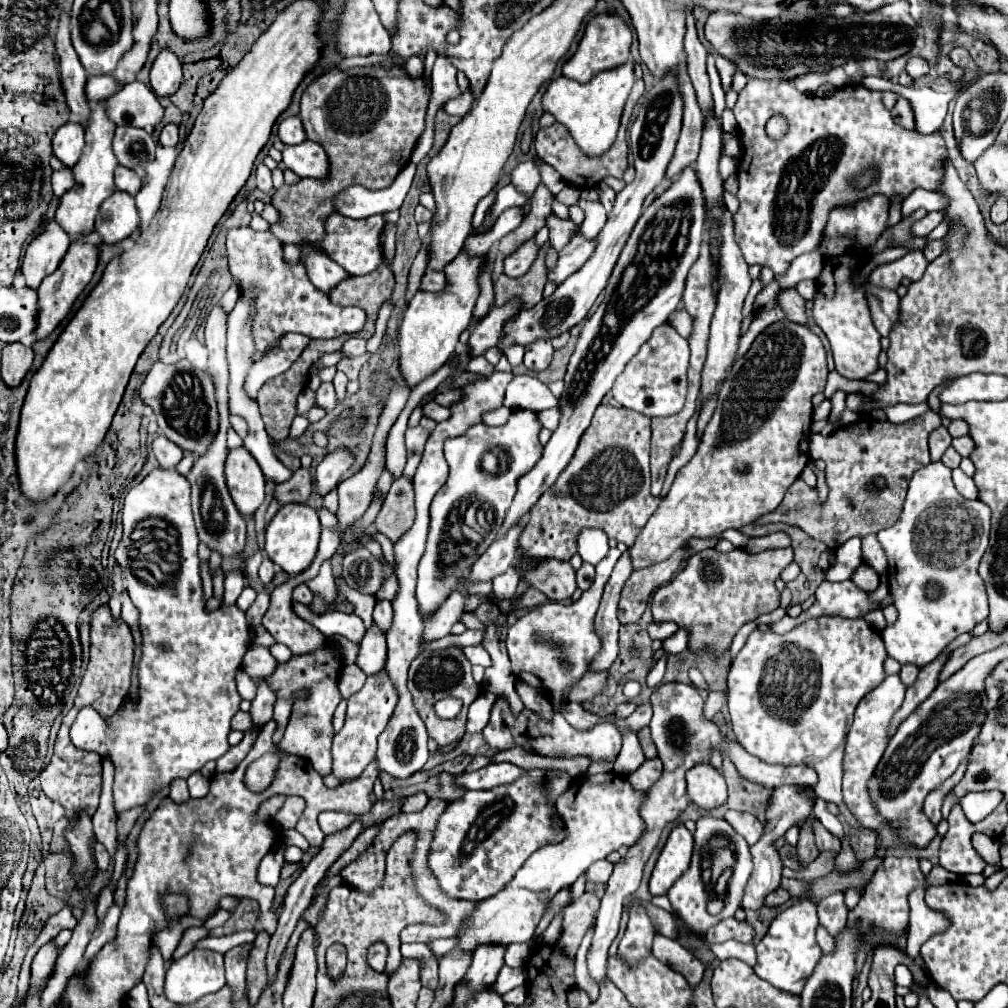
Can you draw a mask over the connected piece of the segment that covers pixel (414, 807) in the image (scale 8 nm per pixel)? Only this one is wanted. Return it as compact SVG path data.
M415 792L415 794L409 794L401 800L401 808L399 808L399 814L407 814L407 812L419 812L425 808L425 804L429 802L429 796L425 792Z

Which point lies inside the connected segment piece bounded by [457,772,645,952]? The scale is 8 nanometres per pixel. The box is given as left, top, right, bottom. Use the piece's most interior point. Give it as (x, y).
(601, 811)

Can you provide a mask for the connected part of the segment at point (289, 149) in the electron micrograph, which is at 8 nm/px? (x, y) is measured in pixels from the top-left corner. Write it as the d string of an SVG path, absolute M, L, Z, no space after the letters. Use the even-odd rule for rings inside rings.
M305 140L295 146L285 146L283 164L299 178L325 178L329 174L329 162L323 146L313 140Z

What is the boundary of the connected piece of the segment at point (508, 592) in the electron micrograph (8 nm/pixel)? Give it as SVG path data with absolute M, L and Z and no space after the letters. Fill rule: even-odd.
M511 566L505 574L493 578L495 596L497 598L511 598L515 594L515 590L517 590L517 582L519 582L519 576L517 576L517 572Z

